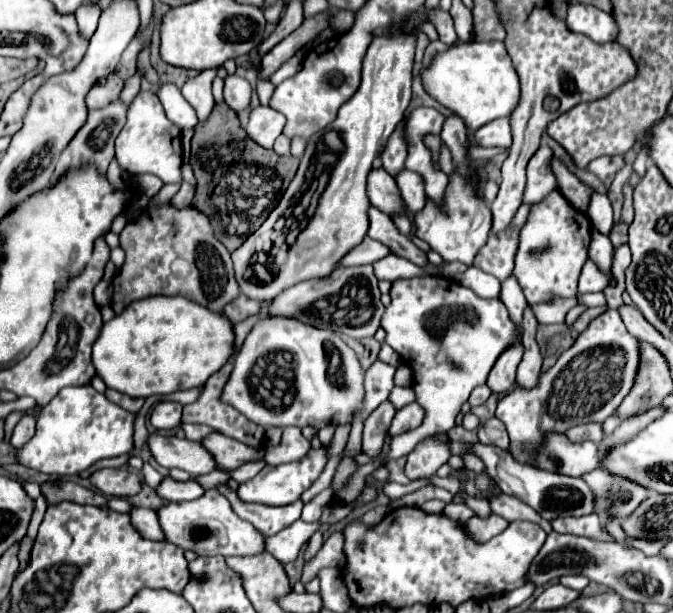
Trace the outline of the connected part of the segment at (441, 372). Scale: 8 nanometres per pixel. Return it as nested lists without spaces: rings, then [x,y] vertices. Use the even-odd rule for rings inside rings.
[[[424,276],[424,278],[408,278],[408,280],[394,280],[390,288],[390,306],[386,308],[382,316],[382,328],[386,330],[386,344],[390,344],[404,362],[414,372],[414,394],[416,402],[424,408],[426,416],[424,422],[408,432],[400,434],[390,440],[390,458],[400,458],[412,452],[412,448],[426,436],[446,432],[454,426],[454,418],[460,412],[462,404],[468,400],[470,392],[484,384],[488,378],[488,372],[492,370],[496,358],[504,352],[504,348],[512,342],[516,326],[508,318],[506,306],[500,302],[500,298],[478,298],[470,288],[464,288],[456,280],[440,278],[440,276]]]

